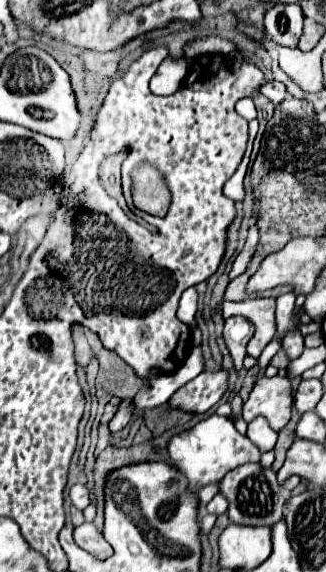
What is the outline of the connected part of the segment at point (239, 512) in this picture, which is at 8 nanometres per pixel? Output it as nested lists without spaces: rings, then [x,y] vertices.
[[[259,462],[257,464],[243,464],[235,470],[231,470],[223,480],[221,480],[221,492],[229,500],[229,520],[235,524],[245,524],[245,526],[273,526],[277,520],[283,518],[281,508],[285,504],[285,492],[277,482],[275,470],[263,468]]]

